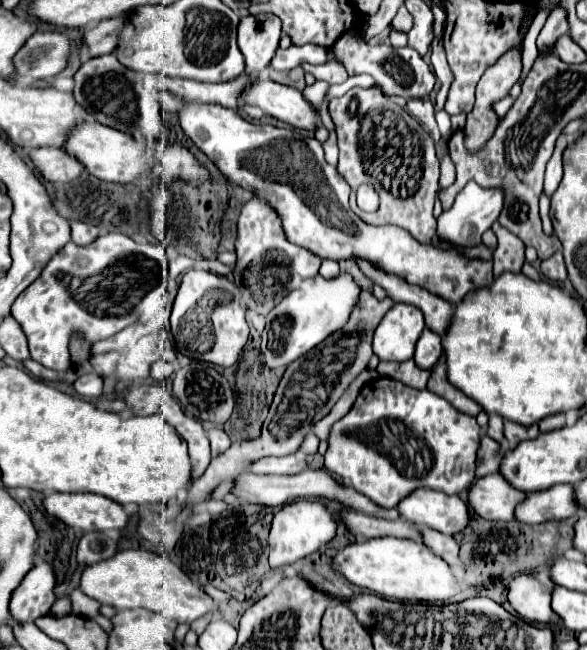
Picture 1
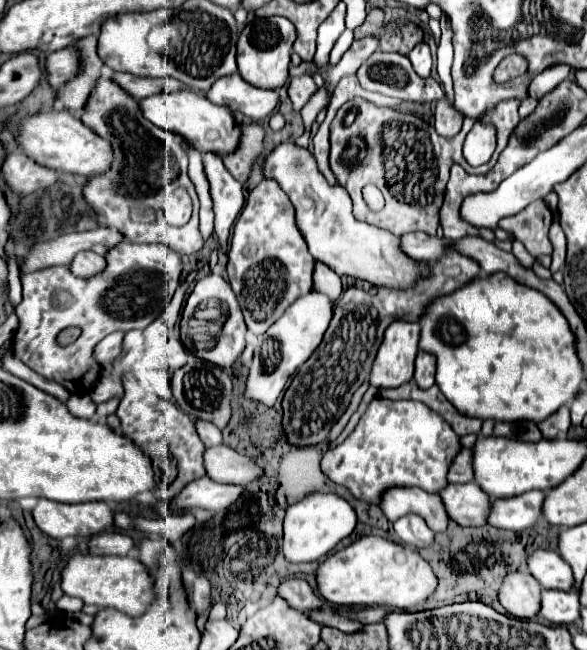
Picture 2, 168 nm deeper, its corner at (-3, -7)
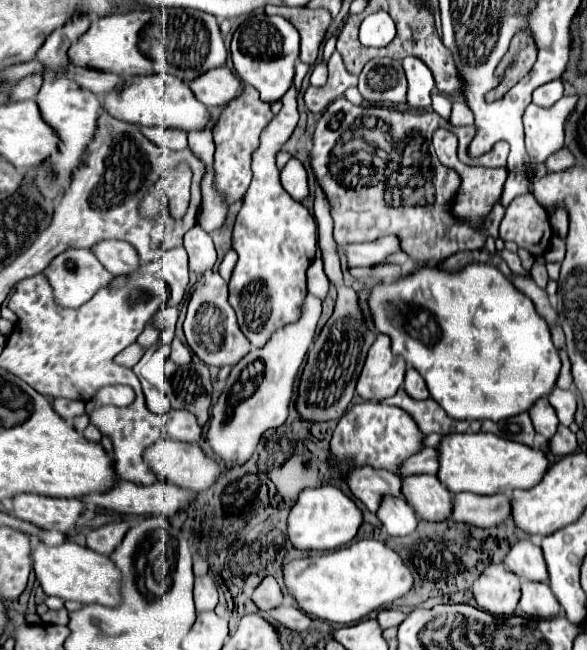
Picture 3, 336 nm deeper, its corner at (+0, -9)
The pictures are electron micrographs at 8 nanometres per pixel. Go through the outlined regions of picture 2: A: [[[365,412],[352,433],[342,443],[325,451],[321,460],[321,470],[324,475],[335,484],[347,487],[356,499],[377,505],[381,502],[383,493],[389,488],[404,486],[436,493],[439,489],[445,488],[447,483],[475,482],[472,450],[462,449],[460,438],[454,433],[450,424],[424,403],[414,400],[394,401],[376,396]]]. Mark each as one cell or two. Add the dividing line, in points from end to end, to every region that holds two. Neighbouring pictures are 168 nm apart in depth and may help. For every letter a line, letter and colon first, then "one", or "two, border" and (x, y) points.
A: two, border (461, 448), (449, 462), (445, 474), (445, 479), (448, 482)

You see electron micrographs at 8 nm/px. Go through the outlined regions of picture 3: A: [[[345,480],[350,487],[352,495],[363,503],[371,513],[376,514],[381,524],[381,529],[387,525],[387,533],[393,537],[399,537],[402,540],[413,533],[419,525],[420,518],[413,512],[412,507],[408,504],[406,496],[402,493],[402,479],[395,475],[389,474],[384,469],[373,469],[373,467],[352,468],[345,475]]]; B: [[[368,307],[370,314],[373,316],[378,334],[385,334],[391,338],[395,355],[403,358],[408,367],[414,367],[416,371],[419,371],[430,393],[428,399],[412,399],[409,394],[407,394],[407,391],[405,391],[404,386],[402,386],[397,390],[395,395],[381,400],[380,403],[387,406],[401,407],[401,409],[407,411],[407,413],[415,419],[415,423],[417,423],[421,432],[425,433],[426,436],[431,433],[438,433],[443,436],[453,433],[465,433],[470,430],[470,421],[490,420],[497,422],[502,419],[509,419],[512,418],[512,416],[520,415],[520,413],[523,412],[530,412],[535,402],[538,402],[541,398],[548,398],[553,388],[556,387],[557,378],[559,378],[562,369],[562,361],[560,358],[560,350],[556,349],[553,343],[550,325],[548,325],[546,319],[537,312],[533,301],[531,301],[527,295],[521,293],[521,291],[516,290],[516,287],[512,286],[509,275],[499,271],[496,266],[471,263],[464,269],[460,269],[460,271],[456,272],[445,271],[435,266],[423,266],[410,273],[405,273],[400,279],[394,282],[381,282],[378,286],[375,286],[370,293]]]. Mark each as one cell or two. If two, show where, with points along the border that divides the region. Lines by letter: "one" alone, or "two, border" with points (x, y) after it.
A: two, border (407, 502), (398, 497), (385, 497), (380, 502), (378, 511), (375, 513)
B: two, border (429, 396), (453, 418), (469, 421)

